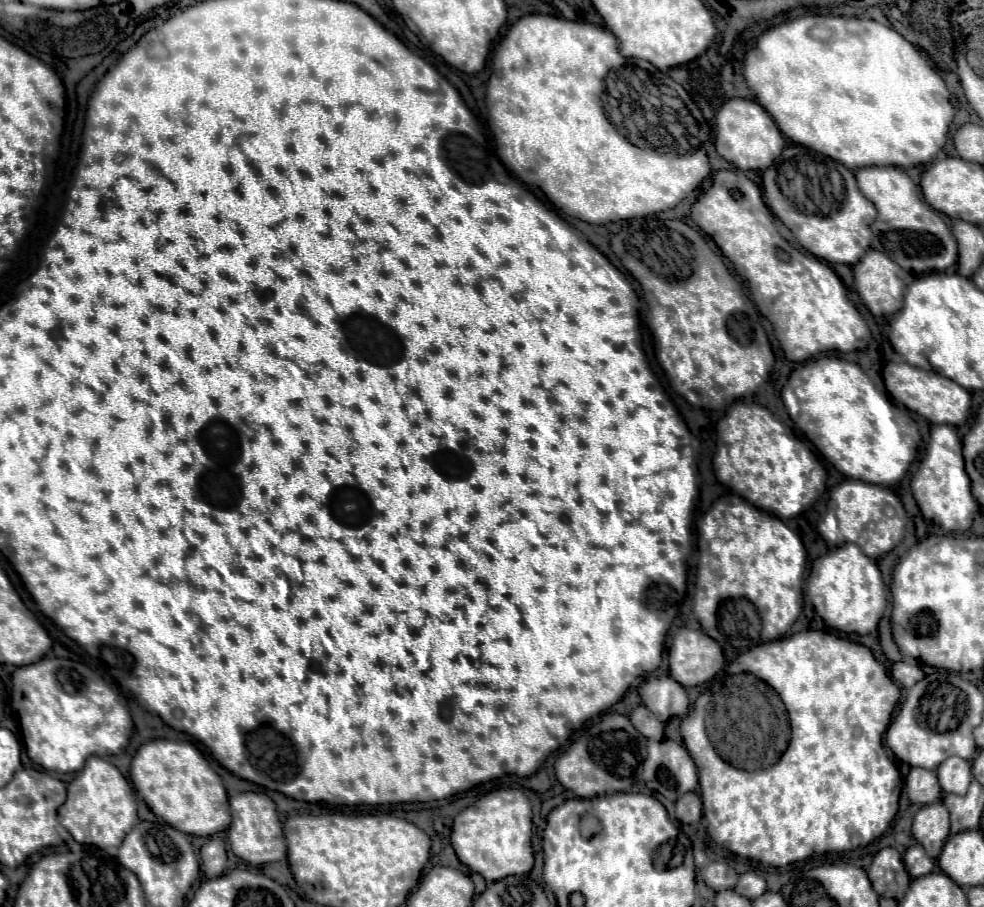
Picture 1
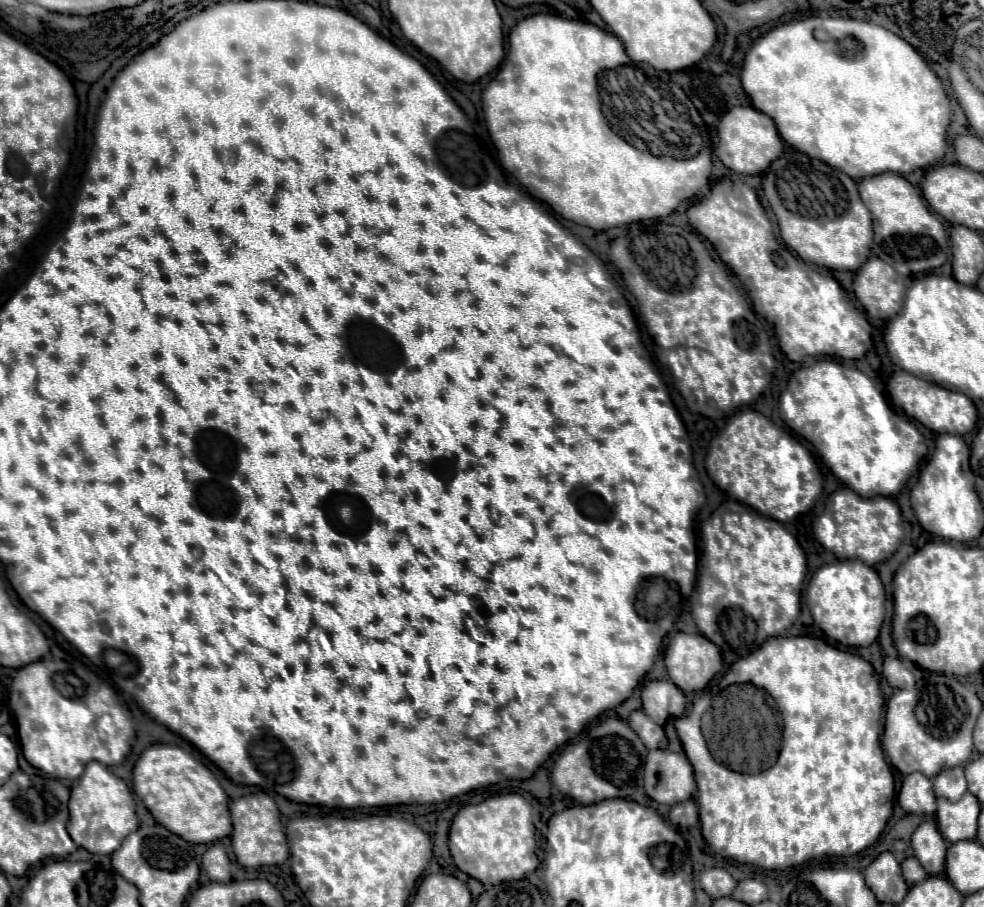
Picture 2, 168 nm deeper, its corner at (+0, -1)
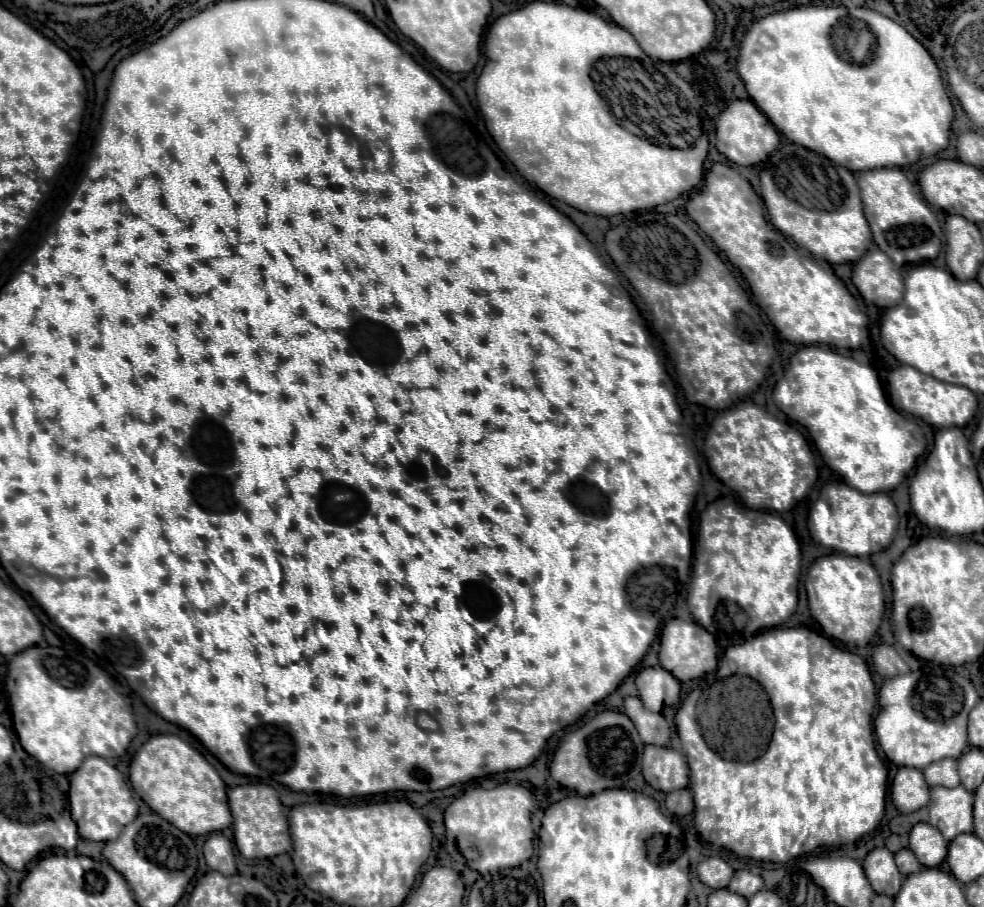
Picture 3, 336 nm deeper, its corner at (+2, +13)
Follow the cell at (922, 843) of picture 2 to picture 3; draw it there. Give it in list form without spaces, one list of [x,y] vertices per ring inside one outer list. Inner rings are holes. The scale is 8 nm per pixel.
[[[917,824],[909,836],[909,848],[927,868],[937,868],[947,856],[947,840],[931,824]]]

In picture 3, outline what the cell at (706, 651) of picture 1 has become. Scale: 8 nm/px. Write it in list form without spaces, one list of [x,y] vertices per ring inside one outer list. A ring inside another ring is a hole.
[[[673,618],[663,628],[659,644],[661,644],[661,648],[659,648],[661,666],[681,682],[695,680],[695,678],[699,678],[699,676],[703,676],[707,672],[713,672],[717,668],[717,644],[715,644],[715,638],[703,626],[699,626],[695,622],[685,622],[681,618]]]

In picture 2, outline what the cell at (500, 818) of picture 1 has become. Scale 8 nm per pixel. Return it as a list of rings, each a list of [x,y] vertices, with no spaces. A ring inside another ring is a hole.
[[[509,792],[491,796],[481,804],[461,808],[449,830],[449,850],[457,868],[483,884],[525,878],[539,866],[535,856],[535,826],[531,822],[531,804],[521,794]]]

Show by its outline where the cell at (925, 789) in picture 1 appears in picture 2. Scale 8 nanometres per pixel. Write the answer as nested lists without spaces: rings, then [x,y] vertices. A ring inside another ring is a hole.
[[[913,772],[909,776],[905,776],[901,792],[899,792],[899,804],[905,812],[913,812],[913,814],[925,814],[925,816],[933,816],[935,814],[935,792],[933,792],[933,780]]]

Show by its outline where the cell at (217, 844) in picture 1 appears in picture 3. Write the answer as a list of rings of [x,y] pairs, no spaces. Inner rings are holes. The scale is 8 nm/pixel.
[[[219,832],[211,834],[209,840],[203,846],[203,854],[205,854],[205,860],[207,860],[211,870],[221,872],[225,876],[237,874],[233,846],[231,846],[231,842],[223,834],[219,834]]]

